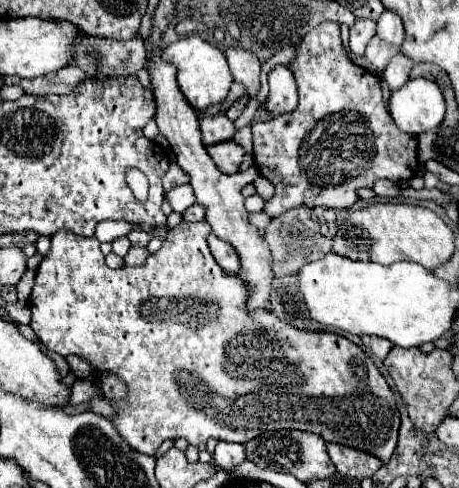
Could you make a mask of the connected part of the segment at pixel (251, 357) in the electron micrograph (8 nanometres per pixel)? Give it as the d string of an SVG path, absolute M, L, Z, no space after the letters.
M181 221L175 229L171 229L161 245L159 251L151 253L143 265L129 267L123 265L119 269L109 269L105 265L105 257L99 251L99 241L95 237L81 237L81 235L71 235L69 231L61 231L53 235L51 239L51 249L43 257L37 275L35 275L35 285L31 291L31 297L27 301L31 309L31 329L35 335L43 341L43 345L59 353L63 357L67 355L77 355L85 359L95 373L113 373L127 385L127 395L119 401L111 401L115 405L115 415L111 417L113 427L117 433L129 443L131 449L155 457L157 449L165 439L171 437L183 437L189 441L189 445L207 443L209 439L217 441L231 441L231 443L247 443L253 437L265 433L265 431L275 431L275 429L301 429L301 431L311 431L321 435L327 443L337 443L345 447L355 447L359 451L365 451L383 463L391 459L397 447L397 437L399 437L399 409L395 401L395 393L387 385L385 377L379 373L375 363L369 359L369 355L357 347L353 341L347 337L341 337L337 333L313 333L313 331L301 331L293 329L291 325L279 321L271 311L245 311L245 287L241 287L241 281L237 275L225 275L221 267L215 263L209 247L207 247L207 237L211 235L209 223L199 221L199 223L185 223Z

